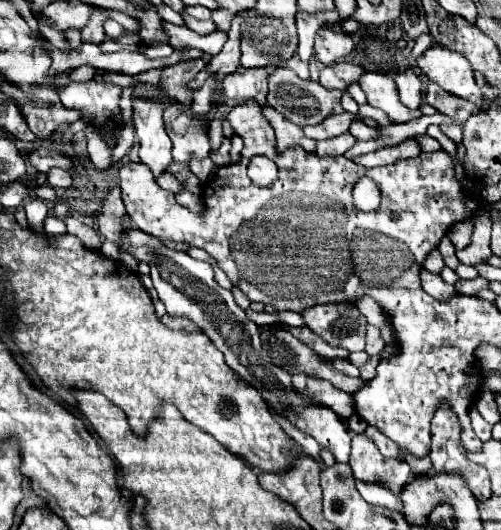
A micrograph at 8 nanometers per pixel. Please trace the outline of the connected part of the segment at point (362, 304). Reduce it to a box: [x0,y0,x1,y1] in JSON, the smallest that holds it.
[354,296,390,328]

